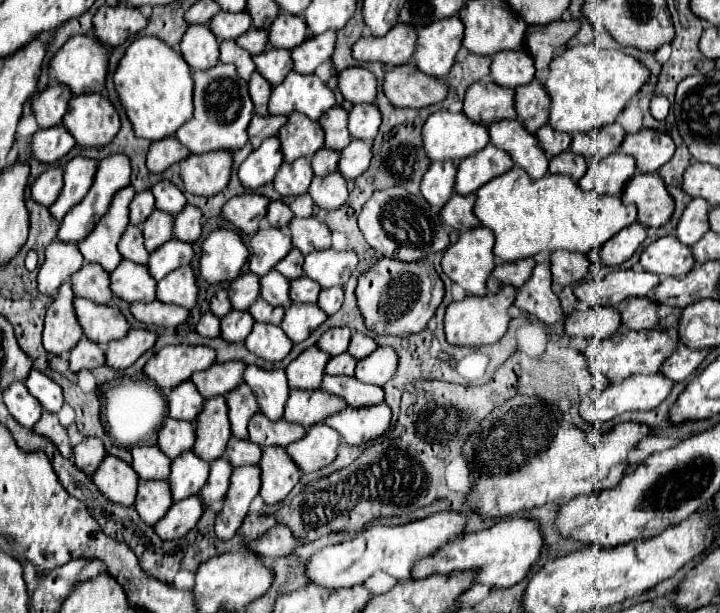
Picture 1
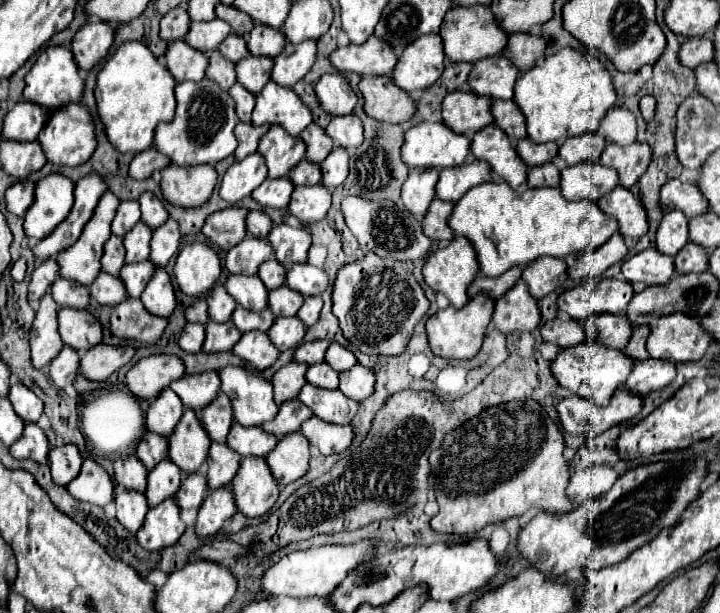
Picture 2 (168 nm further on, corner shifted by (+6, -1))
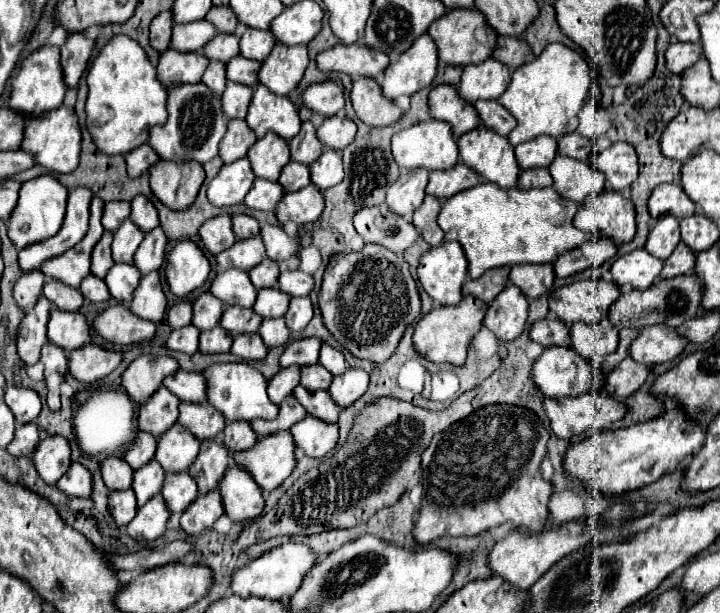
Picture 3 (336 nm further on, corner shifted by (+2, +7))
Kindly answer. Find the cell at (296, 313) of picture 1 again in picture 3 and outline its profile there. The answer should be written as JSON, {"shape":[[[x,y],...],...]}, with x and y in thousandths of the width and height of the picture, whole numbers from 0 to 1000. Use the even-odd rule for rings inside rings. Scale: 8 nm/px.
{"shape":[[[372,519],[361,532],[361,548],[372,568],[381,568],[394,564],[403,551],[403,542],[400,532],[394,529],[394,519]]]}

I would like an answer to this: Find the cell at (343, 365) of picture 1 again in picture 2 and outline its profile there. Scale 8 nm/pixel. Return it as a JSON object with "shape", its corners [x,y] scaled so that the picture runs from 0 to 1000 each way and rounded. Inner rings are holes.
{"shape":[[[447,591],[447,594],[428,600],[425,623],[431,623],[433,630],[442,630],[442,633],[464,636],[464,633],[469,633],[469,610],[461,607],[461,600],[456,600],[456,594]]]}

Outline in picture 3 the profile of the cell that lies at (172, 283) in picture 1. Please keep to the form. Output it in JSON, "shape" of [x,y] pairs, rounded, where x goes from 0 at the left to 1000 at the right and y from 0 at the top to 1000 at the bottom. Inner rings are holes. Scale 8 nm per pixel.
{"shape":[[[214,440],[194,457],[192,470],[186,473],[186,489],[183,489],[181,502],[194,519],[203,519],[211,525],[225,525],[228,512],[231,512],[231,493],[233,489],[225,473],[222,444]]]}

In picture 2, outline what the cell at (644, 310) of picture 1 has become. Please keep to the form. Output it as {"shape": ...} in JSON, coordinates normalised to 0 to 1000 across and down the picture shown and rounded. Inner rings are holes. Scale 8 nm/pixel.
{"shape":[[[831,515],[811,532],[811,540],[815,558],[833,558],[856,571],[867,571],[878,545],[869,515]]]}

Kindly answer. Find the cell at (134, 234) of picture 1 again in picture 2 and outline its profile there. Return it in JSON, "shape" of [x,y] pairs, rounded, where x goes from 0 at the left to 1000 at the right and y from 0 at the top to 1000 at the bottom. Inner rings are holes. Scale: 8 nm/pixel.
{"shape":[[[153,385],[153,392],[144,398],[144,414],[142,414],[142,444],[164,450],[167,437],[172,434],[172,401],[169,401],[169,388],[164,385]]]}

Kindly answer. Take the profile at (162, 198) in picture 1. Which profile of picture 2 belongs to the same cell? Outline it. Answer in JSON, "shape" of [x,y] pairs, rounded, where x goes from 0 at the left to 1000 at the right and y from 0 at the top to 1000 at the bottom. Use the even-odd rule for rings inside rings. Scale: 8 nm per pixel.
{"shape":[[[200,313],[194,323],[192,323],[192,333],[194,333],[194,346],[197,346],[197,362],[206,369],[206,372],[219,372],[225,369],[231,359],[233,359],[233,343],[228,336],[225,326],[219,326],[211,313]]]}

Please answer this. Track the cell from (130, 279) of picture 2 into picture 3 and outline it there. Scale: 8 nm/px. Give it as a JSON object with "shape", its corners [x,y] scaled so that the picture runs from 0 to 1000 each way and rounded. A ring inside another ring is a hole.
{"shape":[[[158,431],[156,444],[150,444],[150,450],[144,454],[156,486],[161,486],[164,493],[183,493],[183,480],[189,473],[189,467],[194,463],[194,440],[186,431]]]}

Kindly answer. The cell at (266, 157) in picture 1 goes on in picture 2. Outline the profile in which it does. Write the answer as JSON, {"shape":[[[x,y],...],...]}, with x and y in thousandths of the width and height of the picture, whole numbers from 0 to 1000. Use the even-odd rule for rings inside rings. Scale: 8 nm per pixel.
{"shape":[[[353,248],[350,254],[325,264],[306,300],[306,323],[317,333],[328,333],[339,320],[347,320],[350,310],[369,290],[369,268],[361,261],[361,251]]]}

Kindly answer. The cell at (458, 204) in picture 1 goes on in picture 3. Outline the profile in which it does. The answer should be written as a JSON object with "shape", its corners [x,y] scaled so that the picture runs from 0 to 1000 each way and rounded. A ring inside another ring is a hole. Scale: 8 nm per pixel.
{"shape":[[[592,320],[589,333],[575,346],[572,365],[586,378],[586,388],[597,398],[597,401],[608,401],[611,395],[617,395],[617,378],[608,372],[608,346],[611,346],[611,326],[606,326],[603,320]]]}

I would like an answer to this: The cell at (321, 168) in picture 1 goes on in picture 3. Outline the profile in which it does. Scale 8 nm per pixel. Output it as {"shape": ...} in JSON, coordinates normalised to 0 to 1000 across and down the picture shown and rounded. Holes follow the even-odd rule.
{"shape":[[[400,264],[386,290],[386,297],[394,303],[397,313],[408,313],[417,310],[422,303],[431,300],[431,274],[425,268],[411,268],[411,264]]]}

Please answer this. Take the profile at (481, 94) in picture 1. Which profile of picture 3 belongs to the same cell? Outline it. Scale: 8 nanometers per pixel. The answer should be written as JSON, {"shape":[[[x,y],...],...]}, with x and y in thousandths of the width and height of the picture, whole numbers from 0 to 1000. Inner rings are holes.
{"shape":[[[606,140],[594,157],[594,170],[600,192],[622,199],[631,222],[642,222],[667,206],[667,196],[661,196],[661,176],[639,157],[636,140]]]}

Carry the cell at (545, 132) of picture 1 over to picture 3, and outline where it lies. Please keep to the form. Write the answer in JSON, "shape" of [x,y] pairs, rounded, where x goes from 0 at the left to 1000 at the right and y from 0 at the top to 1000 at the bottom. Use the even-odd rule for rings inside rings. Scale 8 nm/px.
{"shape":[[[750,222],[717,238],[717,261],[725,277],[761,274],[772,258],[775,228],[767,222]]]}

